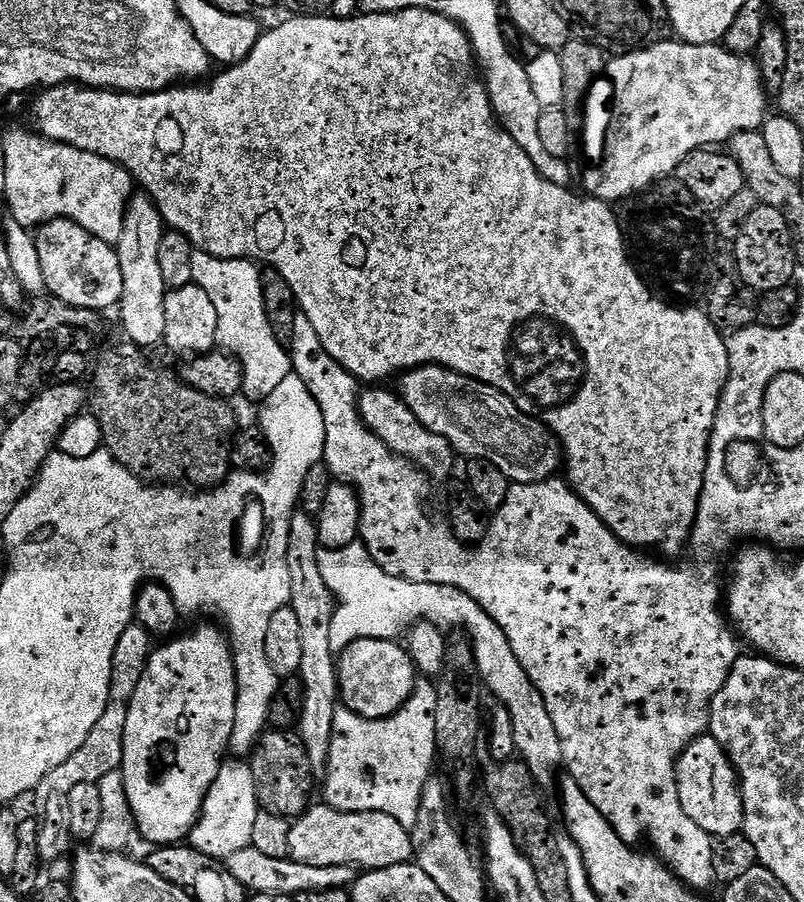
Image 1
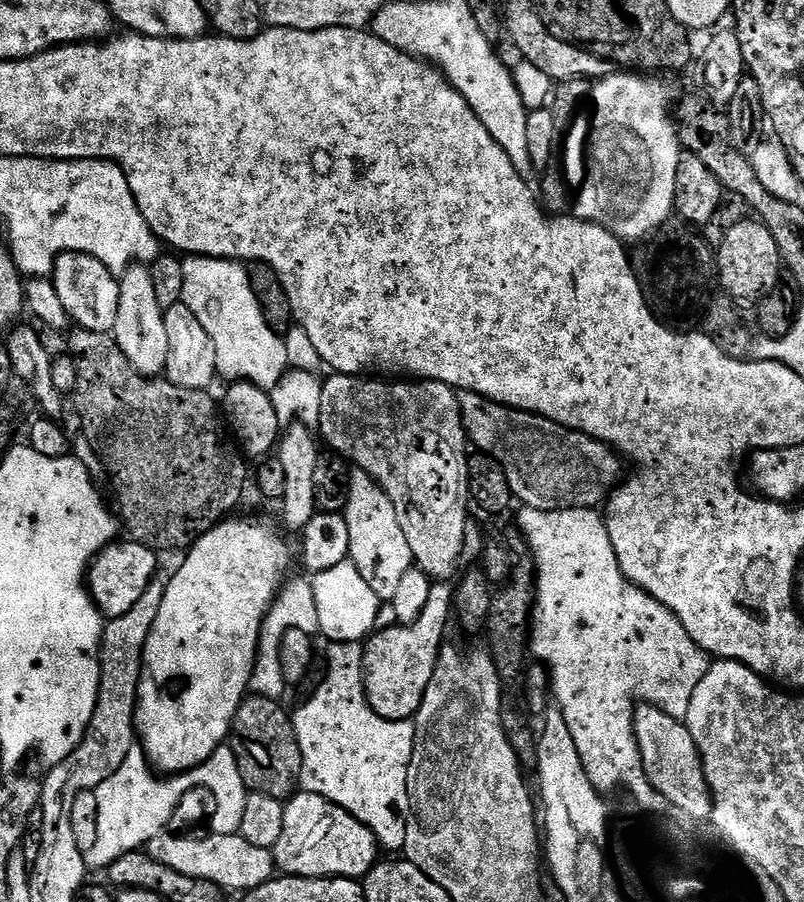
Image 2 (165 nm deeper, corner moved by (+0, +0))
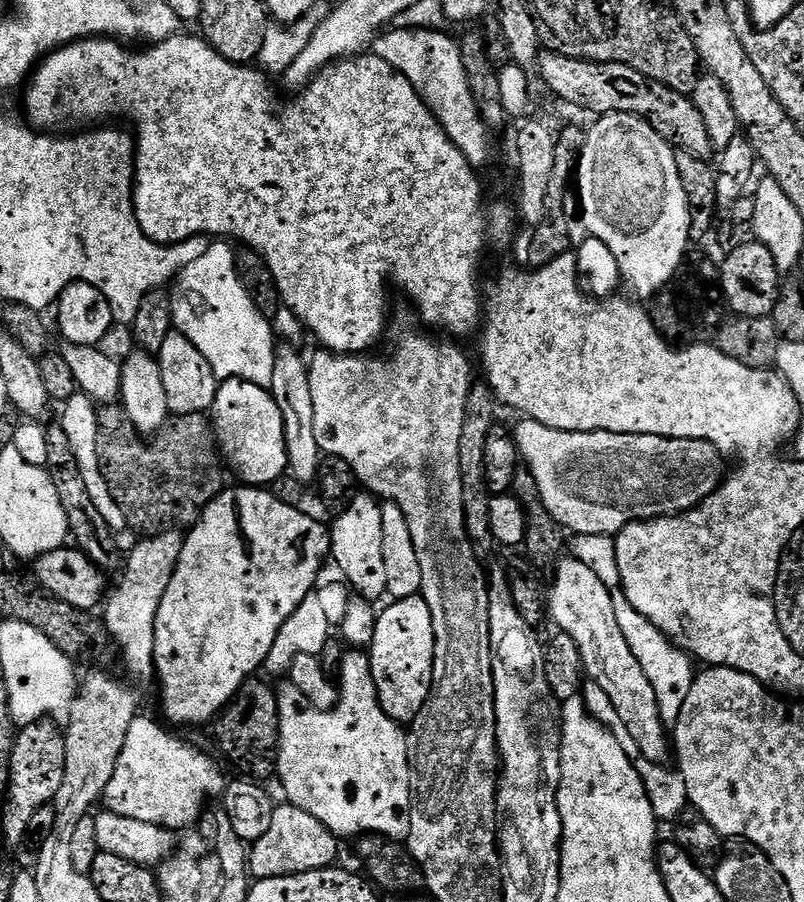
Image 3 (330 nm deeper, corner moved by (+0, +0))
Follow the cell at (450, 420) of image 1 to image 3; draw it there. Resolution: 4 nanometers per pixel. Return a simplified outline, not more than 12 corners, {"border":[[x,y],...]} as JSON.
{"border":[[567,432],[516,451],[576,536],[688,512],[720,487],[701,440]]}

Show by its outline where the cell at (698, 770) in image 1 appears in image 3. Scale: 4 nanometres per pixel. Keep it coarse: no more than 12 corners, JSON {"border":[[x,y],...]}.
{"border":[[555,565],[546,612],[627,739],[660,766],[658,693],[593,567]]}

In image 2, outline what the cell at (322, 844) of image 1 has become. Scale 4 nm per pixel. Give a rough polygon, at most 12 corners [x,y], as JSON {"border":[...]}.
{"border":[[318,794],[284,804],[276,867],[363,878],[382,849]]}

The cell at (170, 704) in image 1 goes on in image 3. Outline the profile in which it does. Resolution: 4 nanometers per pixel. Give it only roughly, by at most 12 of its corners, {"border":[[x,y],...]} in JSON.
{"border":[[263,487],[184,536],[154,622],[169,725],[215,721],[332,538]]}

